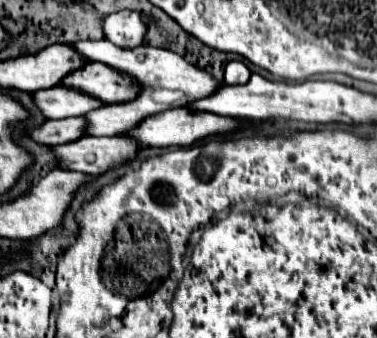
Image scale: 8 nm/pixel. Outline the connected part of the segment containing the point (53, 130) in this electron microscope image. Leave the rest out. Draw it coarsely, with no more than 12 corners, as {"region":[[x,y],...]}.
{"region":[[82,118],[46,120],[32,130],[40,144],[58,146],[84,136]]}

